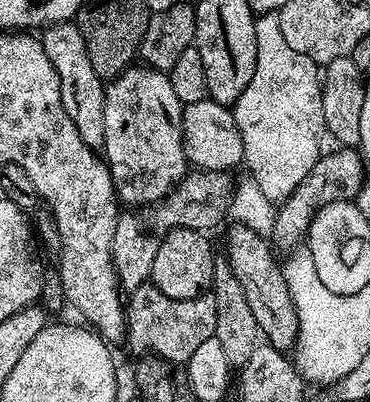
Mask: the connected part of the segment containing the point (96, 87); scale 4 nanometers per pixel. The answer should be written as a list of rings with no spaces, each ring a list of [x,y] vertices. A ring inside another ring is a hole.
[[[77,21],[56,22],[41,31],[40,41],[48,60],[52,60],[52,68],[56,68],[56,76],[60,80],[60,100],[64,104],[64,112],[76,124],[76,132],[84,140],[84,144],[91,148],[102,146],[104,140],[104,89],[103,79],[98,78],[92,68],[85,46],[84,36]]]

